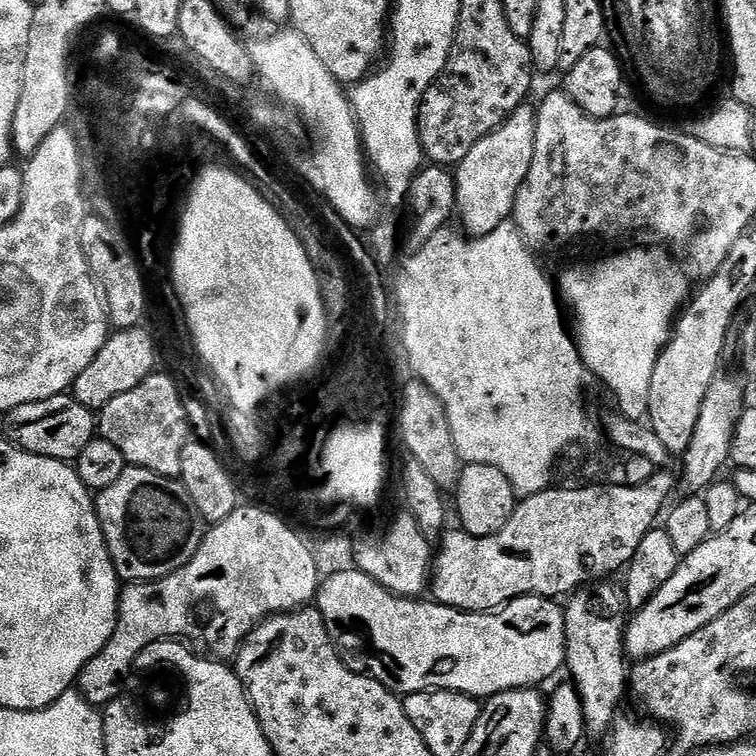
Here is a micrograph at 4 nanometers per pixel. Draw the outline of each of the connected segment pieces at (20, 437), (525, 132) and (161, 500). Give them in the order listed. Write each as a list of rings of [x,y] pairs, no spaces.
[[[71,394],[23,404],[7,413],[5,420],[8,421],[2,432],[11,444],[24,452],[65,462],[76,461],[98,432],[98,420],[93,409],[79,404]]]
[[[525,102],[514,114],[502,122],[460,164],[455,165],[456,207],[458,218],[464,223],[463,231],[469,237],[479,238],[498,230],[498,226],[509,223],[516,210],[518,190],[530,174],[530,162],[534,162],[534,142],[536,141],[535,107]]]
[[[128,466],[118,482],[110,482],[110,486],[95,493],[94,503],[108,553],[121,581],[147,582],[174,574],[179,568],[186,566],[190,558],[194,558],[198,546],[204,541],[205,529],[200,515],[196,513],[194,502],[179,479],[154,474],[145,468]]]

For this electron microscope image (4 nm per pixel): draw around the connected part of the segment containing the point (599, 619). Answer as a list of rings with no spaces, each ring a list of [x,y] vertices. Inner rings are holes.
[[[596,582],[585,586],[571,593],[563,605],[566,630],[564,663],[566,672],[572,675],[570,683],[580,695],[584,731],[589,737],[607,737],[621,715],[620,703],[624,696],[626,700],[630,688],[630,668],[627,663],[624,665],[624,589],[619,583],[612,583],[616,582]]]

